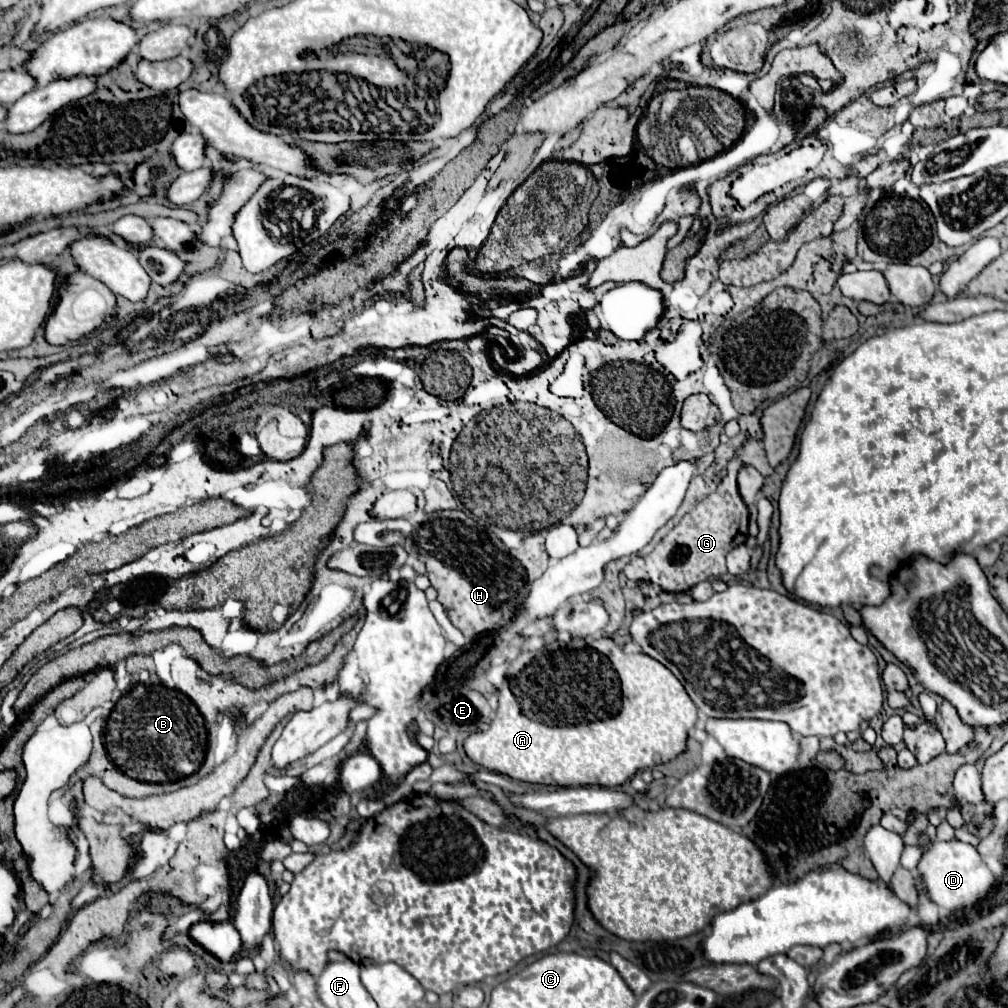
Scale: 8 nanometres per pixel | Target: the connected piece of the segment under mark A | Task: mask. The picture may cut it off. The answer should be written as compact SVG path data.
M582 638L582 640L570 640L560 642L554 640L546 644L542 650L536 652L522 652L508 670L508 682L500 688L500 706L496 712L496 720L490 724L486 732L470 734L464 740L466 754L480 766L492 772L500 772L510 776L512 780L528 782L528 784L544 784L544 786L604 786L614 788L626 784L638 770L654 768L658 764L666 764L680 756L686 750L688 740L688 728L692 728L698 720L698 710L690 696L686 694L680 680L662 664L658 664L654 658L646 654L624 654L622 646L616 646L610 638Z

